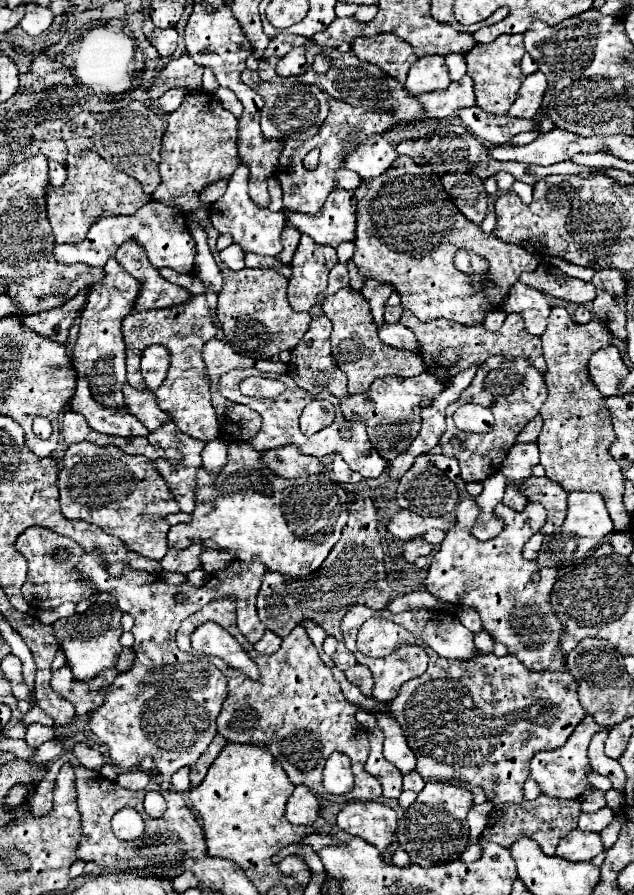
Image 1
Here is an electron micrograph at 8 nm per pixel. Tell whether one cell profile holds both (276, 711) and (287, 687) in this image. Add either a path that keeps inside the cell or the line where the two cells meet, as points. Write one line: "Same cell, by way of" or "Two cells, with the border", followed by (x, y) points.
Same cell, by way of (287, 699)

